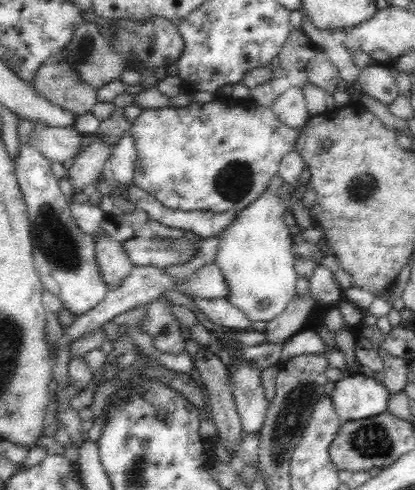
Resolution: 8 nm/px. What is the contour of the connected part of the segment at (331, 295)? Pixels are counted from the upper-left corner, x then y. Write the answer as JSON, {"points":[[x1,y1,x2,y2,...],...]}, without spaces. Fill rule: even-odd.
{"points":[[322,264,314,266,309,277,309,290,321,308,332,307,343,293,343,289,335,280,332,271]]}

